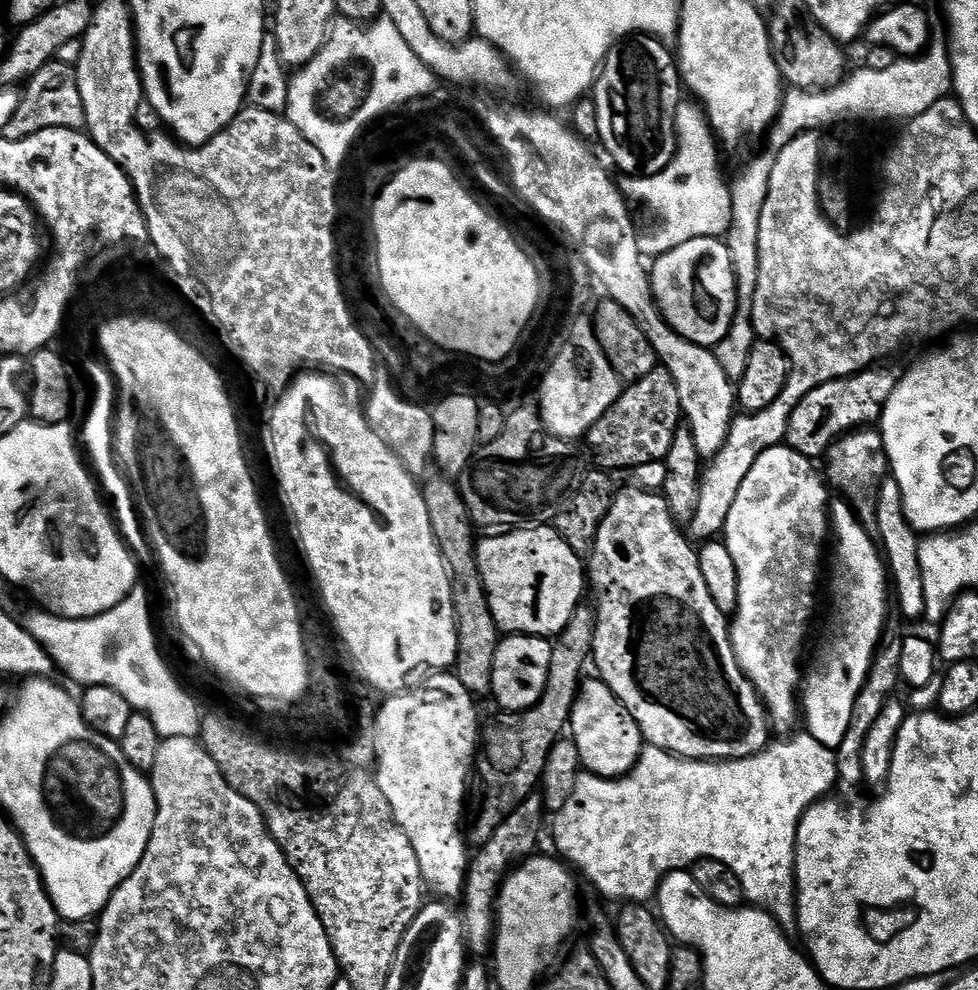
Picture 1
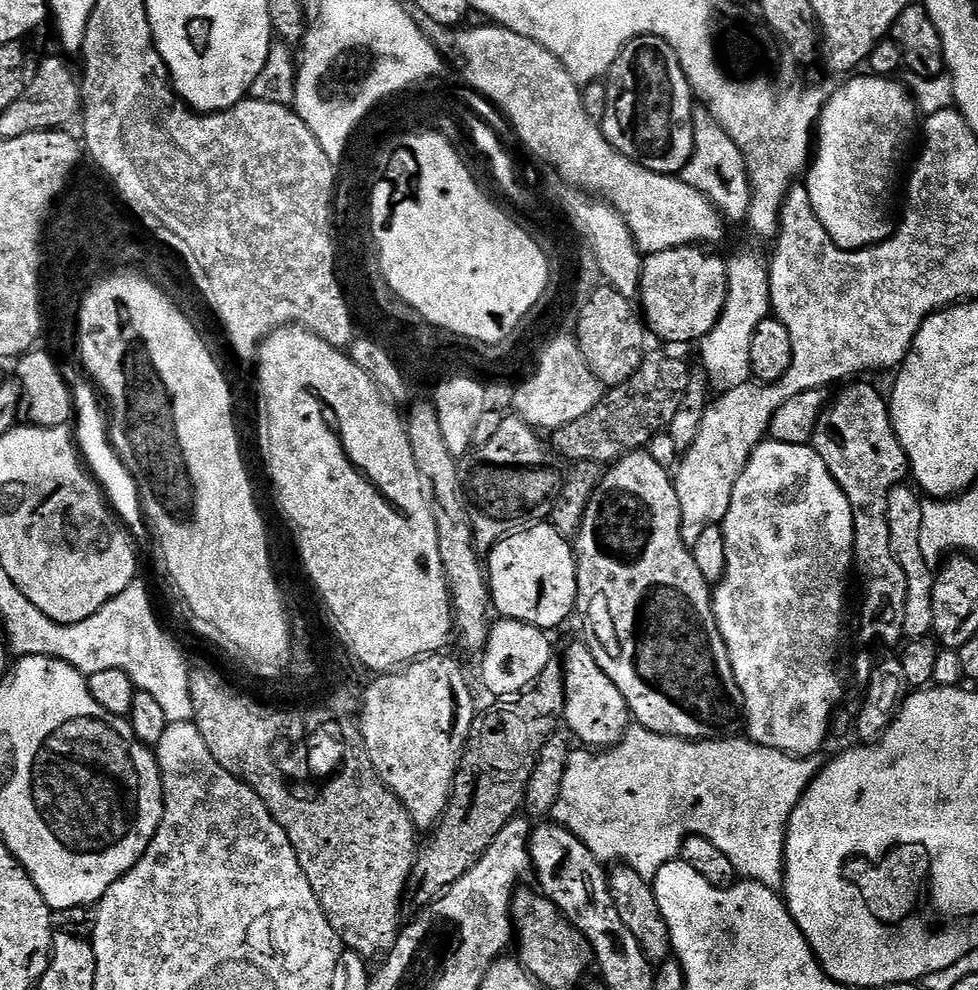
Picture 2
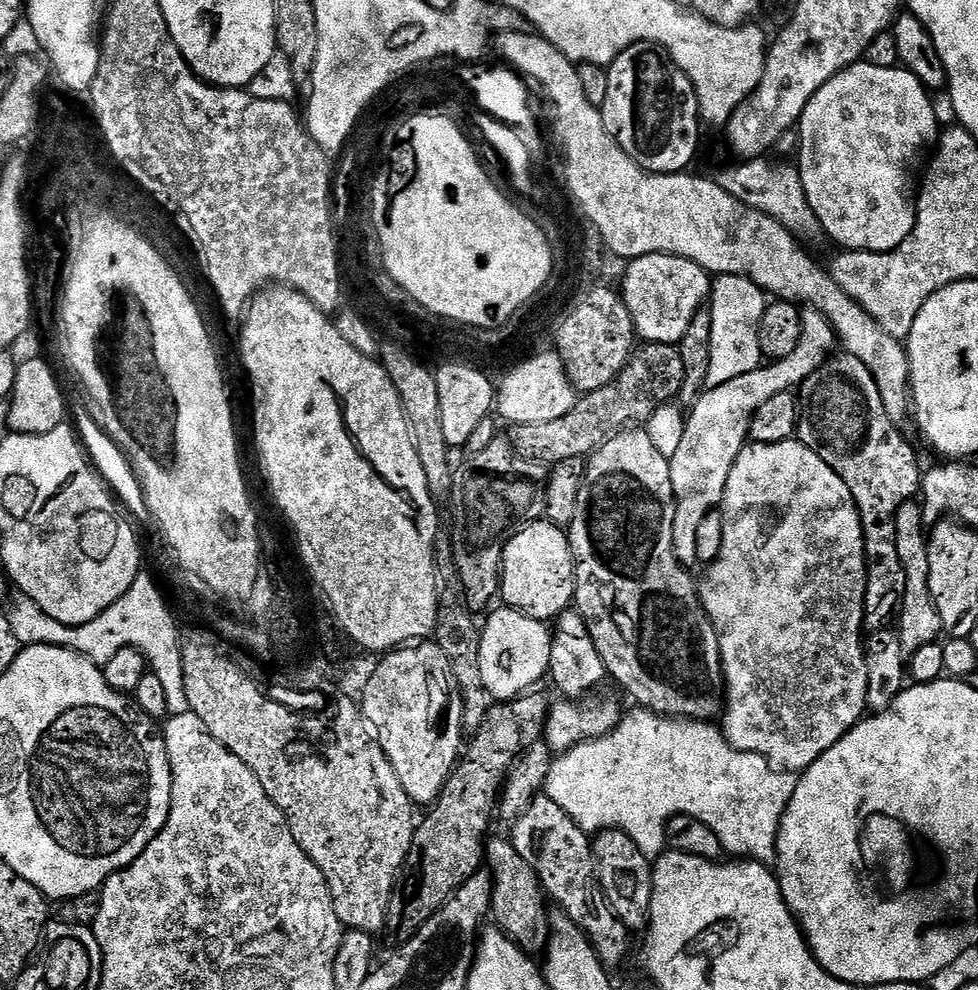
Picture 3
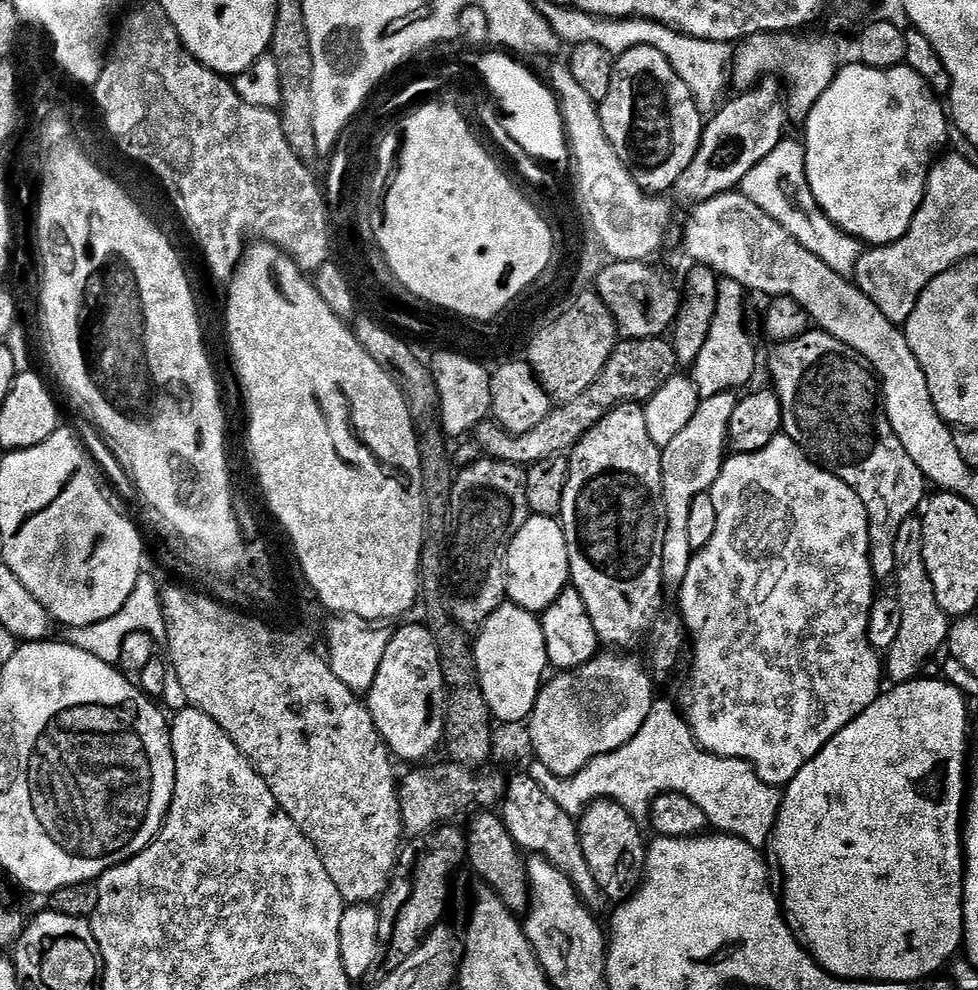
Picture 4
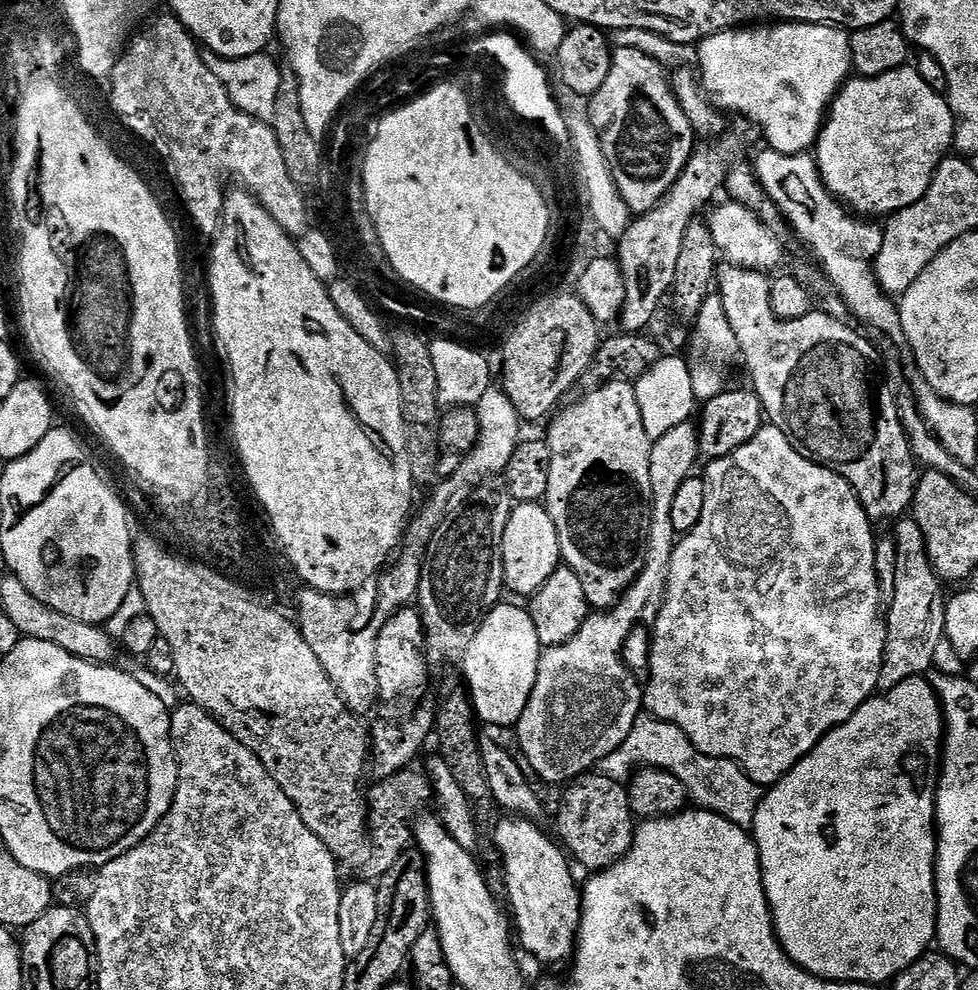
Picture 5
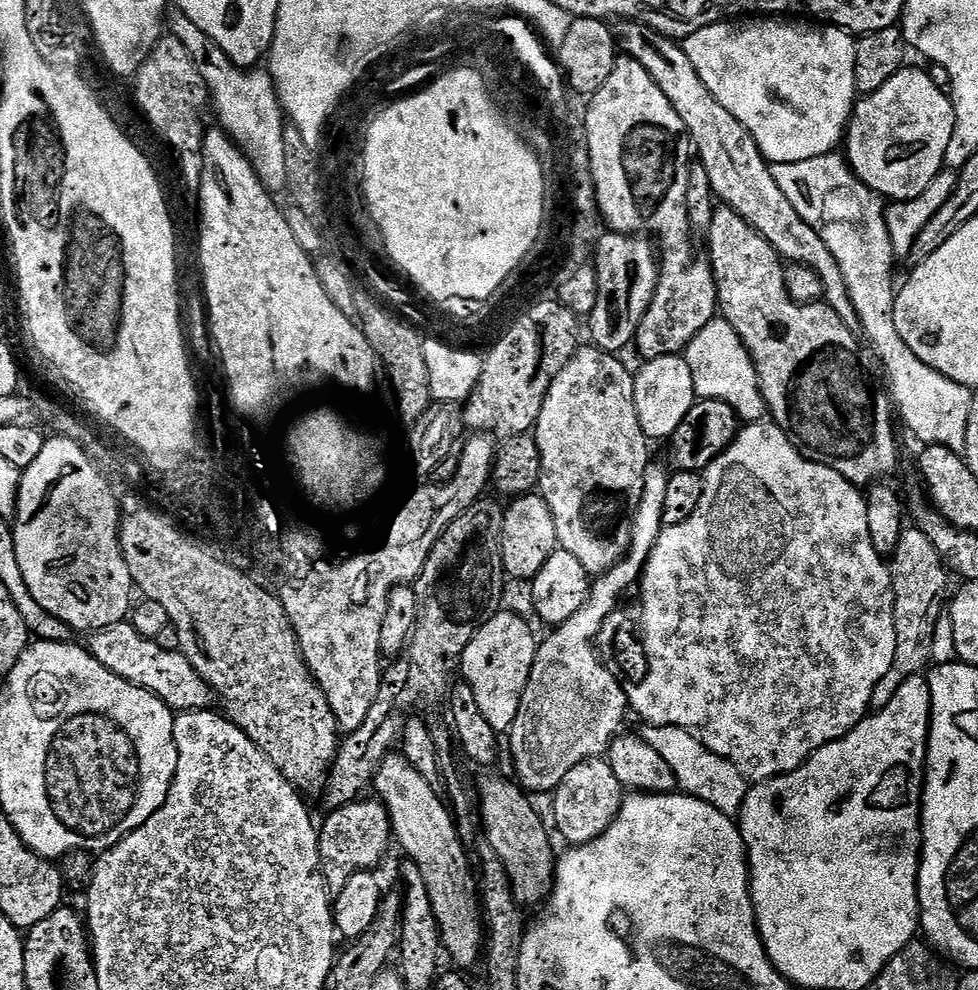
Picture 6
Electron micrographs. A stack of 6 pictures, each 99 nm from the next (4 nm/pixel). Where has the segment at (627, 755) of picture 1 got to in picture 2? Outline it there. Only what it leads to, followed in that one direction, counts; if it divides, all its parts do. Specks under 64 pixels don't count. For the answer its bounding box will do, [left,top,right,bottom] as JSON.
[562,643,630,750]

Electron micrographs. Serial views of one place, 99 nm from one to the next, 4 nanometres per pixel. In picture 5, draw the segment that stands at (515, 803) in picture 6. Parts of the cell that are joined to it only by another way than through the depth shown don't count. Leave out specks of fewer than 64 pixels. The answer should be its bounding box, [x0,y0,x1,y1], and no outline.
[494,818,582,964]

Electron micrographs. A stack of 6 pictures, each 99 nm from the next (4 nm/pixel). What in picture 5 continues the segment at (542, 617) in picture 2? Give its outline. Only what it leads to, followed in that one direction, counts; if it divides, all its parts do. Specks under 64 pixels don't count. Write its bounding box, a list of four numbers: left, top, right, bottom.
[502,503,562,598]

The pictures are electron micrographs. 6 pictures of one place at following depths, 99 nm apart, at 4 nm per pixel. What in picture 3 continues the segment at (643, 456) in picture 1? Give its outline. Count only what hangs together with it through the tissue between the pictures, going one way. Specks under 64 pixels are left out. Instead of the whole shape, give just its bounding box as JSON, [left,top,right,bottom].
[507,343,684,466]

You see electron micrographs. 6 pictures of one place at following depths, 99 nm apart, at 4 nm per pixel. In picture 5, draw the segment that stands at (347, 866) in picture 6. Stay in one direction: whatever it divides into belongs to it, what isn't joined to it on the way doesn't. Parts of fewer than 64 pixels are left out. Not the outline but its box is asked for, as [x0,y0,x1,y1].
[363,770,434,881]

